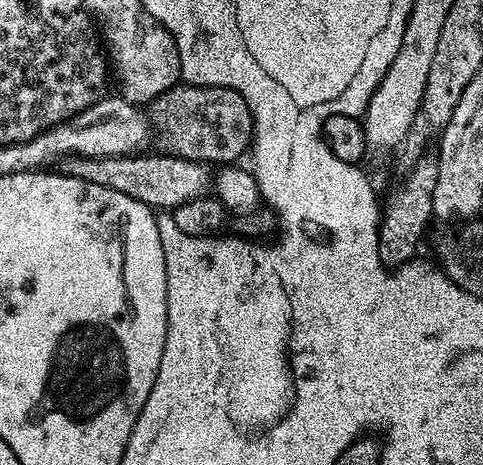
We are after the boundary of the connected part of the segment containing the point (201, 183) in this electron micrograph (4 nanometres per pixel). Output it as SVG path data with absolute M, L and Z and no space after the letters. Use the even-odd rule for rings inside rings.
M141 152L127 158L87 158L72 154L69 158L60 159L58 170L71 178L102 184L102 188L114 188L114 192L126 192L126 196L160 212L171 211L209 193L210 170L205 163L175 158L173 154L163 152L148 153Z

